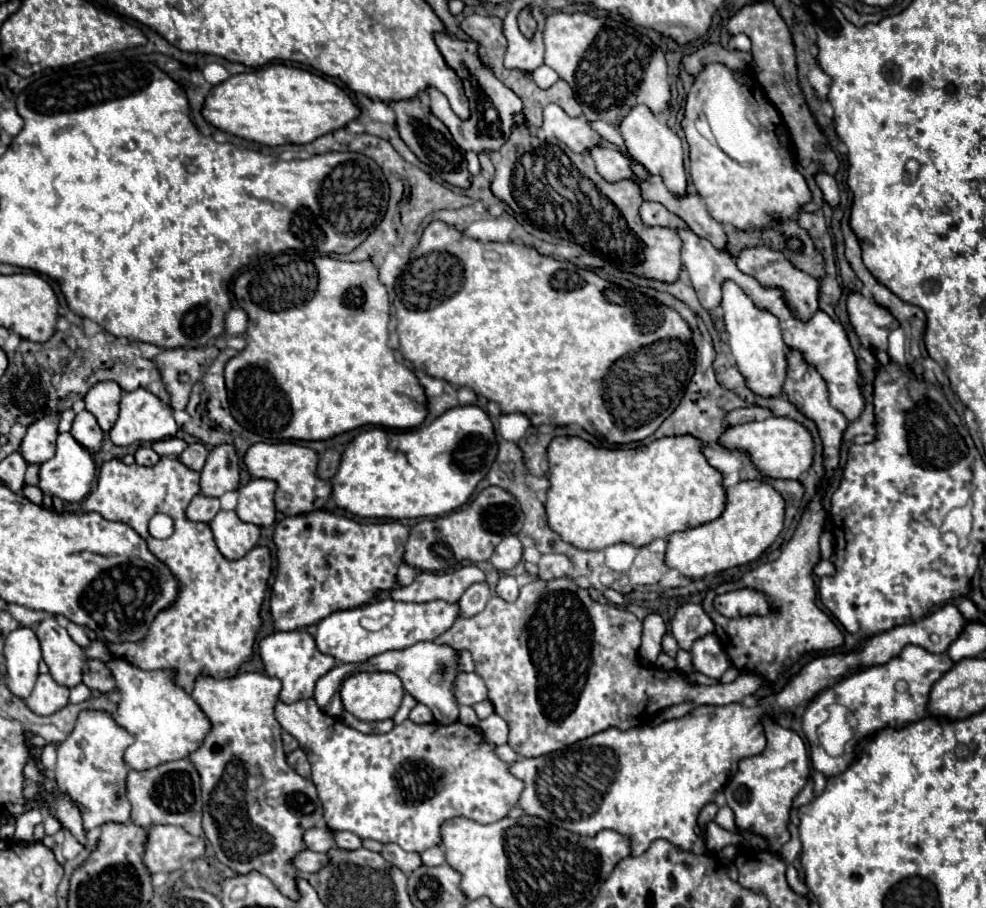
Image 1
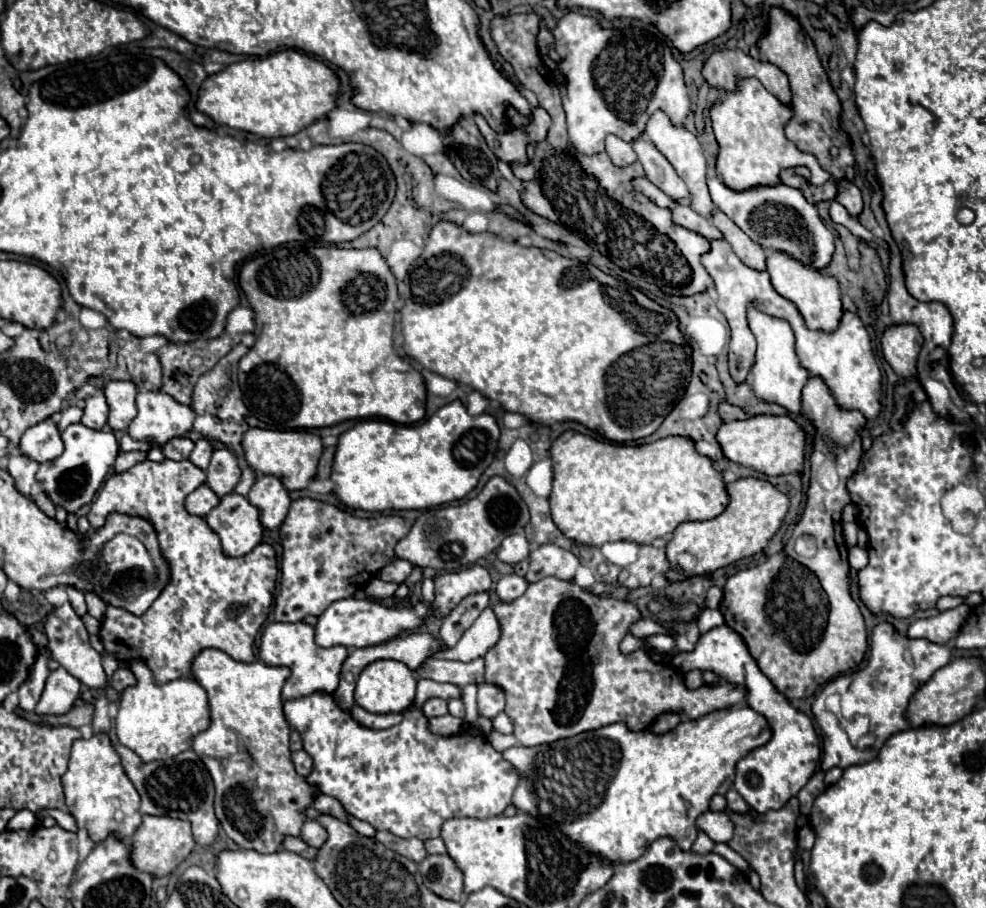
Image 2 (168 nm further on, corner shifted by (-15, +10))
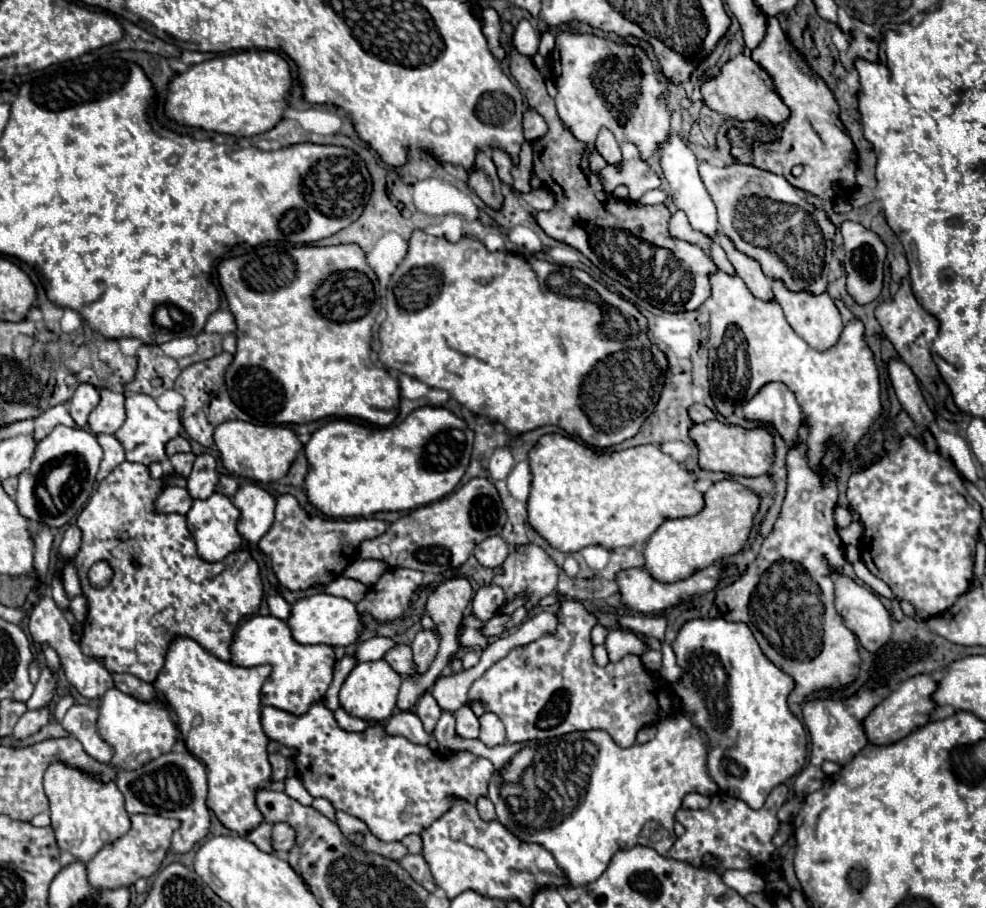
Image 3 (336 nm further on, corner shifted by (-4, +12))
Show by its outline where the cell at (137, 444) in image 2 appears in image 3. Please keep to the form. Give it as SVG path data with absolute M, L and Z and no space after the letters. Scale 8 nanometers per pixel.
M96 434L96 440L104 450L104 458L98 468L96 480L104 480L124 460L124 450L120 448L120 442L110 434Z

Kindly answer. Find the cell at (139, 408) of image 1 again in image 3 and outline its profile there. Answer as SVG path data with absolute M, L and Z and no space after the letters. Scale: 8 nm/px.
M132 394L126 398L126 422L114 436L122 444L128 462L138 462L138 464L150 466L152 462L168 460L166 442L176 438L180 434L180 428L182 428L182 424L180 424L180 416L176 412L160 410L156 400L150 396Z

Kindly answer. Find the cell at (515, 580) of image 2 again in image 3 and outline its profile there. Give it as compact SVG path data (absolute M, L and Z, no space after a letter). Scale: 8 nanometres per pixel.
M482 586L472 598L472 616L486 622L496 616L504 606L504 590L500 586Z

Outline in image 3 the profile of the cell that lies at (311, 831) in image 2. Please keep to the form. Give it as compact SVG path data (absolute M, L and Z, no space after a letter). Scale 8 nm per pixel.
M274 824L272 828L272 848L278 854L284 854L294 844L294 832L288 824Z

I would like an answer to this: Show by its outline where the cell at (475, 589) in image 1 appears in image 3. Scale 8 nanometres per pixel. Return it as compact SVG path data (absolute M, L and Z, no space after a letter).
M422 630L416 634L414 642L410 644L412 654L414 654L412 660L414 660L414 668L416 668L414 674L424 674L430 668L432 660L436 658L438 644L440 644L440 638L432 630Z

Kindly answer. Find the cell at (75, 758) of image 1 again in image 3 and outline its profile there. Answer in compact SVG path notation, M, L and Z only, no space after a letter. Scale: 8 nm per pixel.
M54 762L44 776L44 794L50 802L50 826L54 830L58 848L70 852L78 862L86 864L100 848L116 842L130 828L124 796L114 782L98 784L88 774L76 768L68 768L62 762Z

